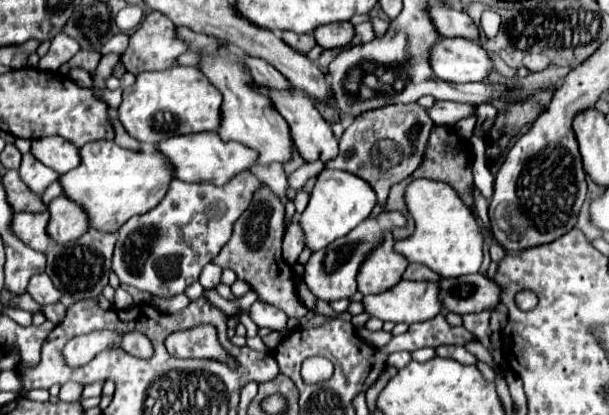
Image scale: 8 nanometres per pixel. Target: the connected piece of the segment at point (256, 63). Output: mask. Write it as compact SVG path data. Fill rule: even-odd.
M245 55L245 65L249 67L253 79L263 85L263 87L269 87L269 89L289 89L289 81L275 69L271 67L269 63L265 63L263 59L253 59L251 55Z

